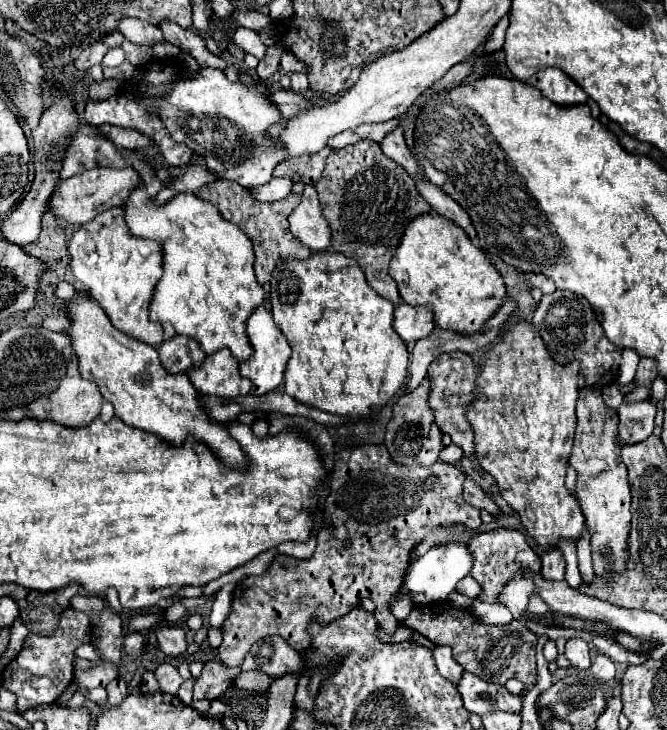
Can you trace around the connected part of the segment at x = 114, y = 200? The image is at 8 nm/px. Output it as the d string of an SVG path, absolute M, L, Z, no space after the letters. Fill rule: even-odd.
M99 167L85 171L81 175L69 177L61 181L55 187L55 193L49 201L49 209L55 213L55 217L65 219L67 223L75 225L85 225L97 217L97 213L107 211L111 207L121 207L129 199L129 193L135 191L139 185L143 185L141 175L133 167L125 169L111 169L111 167Z

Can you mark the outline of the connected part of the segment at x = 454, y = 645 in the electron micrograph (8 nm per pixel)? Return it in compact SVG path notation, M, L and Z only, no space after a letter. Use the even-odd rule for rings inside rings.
M427 603L415 605L401 621L401 625L409 625L409 629L429 637L435 645L447 645L453 651L453 659L469 673L477 673L479 677L503 685L507 679L519 679L527 687L537 683L537 665L535 665L535 645L537 635L531 633L519 621L511 621L503 629L495 625L485 625L477 621L471 613L451 609L447 603Z

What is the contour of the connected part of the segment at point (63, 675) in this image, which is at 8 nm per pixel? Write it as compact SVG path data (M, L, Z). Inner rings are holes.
M65 609L61 613L61 623L53 635L29 635L23 643L19 655L3 671L3 687L17 695L17 709L27 711L41 703L55 703L63 689L73 681L73 659L81 645L91 643L89 637L89 617L75 609Z

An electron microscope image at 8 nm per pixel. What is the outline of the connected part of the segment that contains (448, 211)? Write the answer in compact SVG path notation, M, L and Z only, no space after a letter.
M425 177L417 179L415 183L417 183L417 189L419 189L421 197L433 207L433 211L437 211L439 215L443 215L443 217L447 217L449 221L457 223L471 239L475 237L475 227L471 225L469 215L461 209L461 205L459 205L457 201L453 201L449 195L445 195L445 193L443 193L441 189L437 189L435 185L429 185Z

